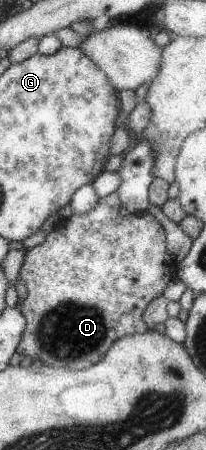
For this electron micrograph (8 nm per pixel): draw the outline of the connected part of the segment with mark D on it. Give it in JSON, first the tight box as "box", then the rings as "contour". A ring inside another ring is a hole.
{"box":[16,191,175,370],"contour":[[[112,191],[109,195],[98,199],[97,205],[90,211],[87,211],[87,213],[80,215],[71,214],[64,225],[55,224],[53,230],[47,233],[41,244],[26,250],[18,271],[20,280],[27,290],[25,299],[17,305],[20,312],[23,314],[23,319],[25,319],[25,329],[16,347],[16,352],[19,353],[19,355],[29,355],[31,359],[39,359],[43,365],[49,367],[65,367],[65,369],[69,370],[87,369],[87,367],[93,365],[93,363],[97,363],[99,359],[104,357],[105,353],[116,339],[123,338],[125,335],[132,336],[135,333],[141,334],[147,331],[145,323],[141,321],[141,313],[143,313],[143,309],[147,307],[147,303],[149,303],[151,299],[155,299],[157,295],[161,295],[161,291],[165,289],[165,285],[173,279],[173,269],[175,269],[175,263],[173,263],[174,258],[169,255],[169,251],[167,251],[167,247],[165,247],[165,231],[163,231],[163,227],[157,223],[157,219],[155,219],[153,215],[147,212],[119,215],[120,207],[121,203],[119,197],[117,197],[117,192]]]}

